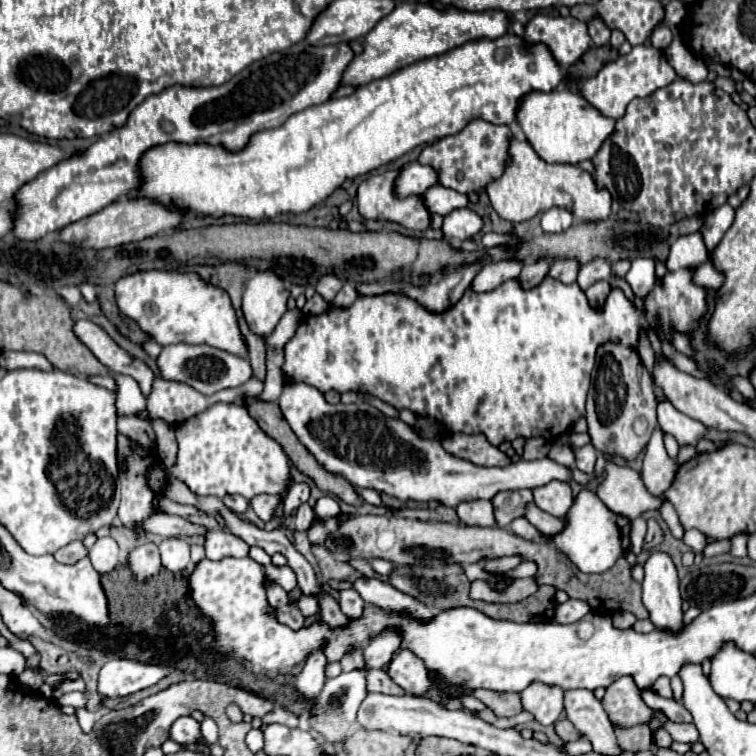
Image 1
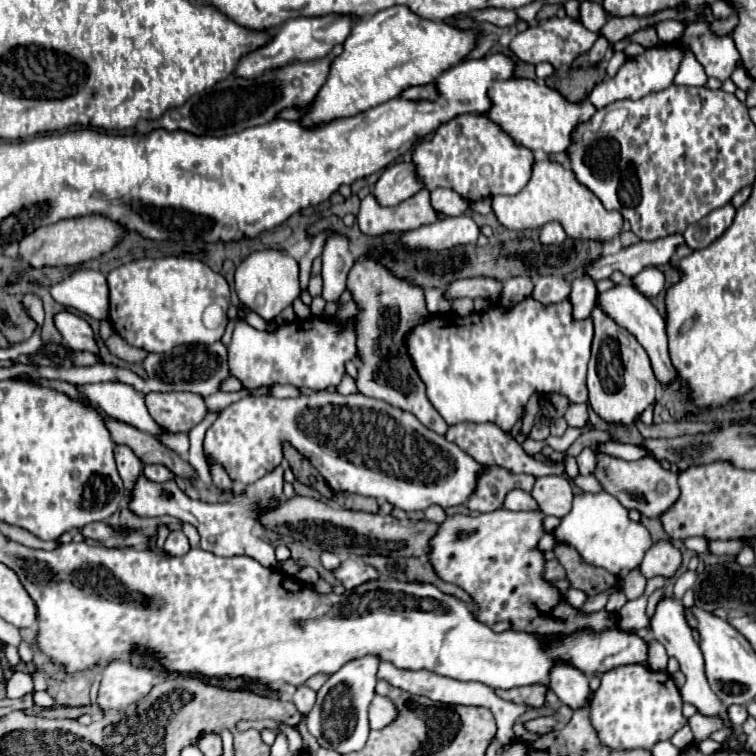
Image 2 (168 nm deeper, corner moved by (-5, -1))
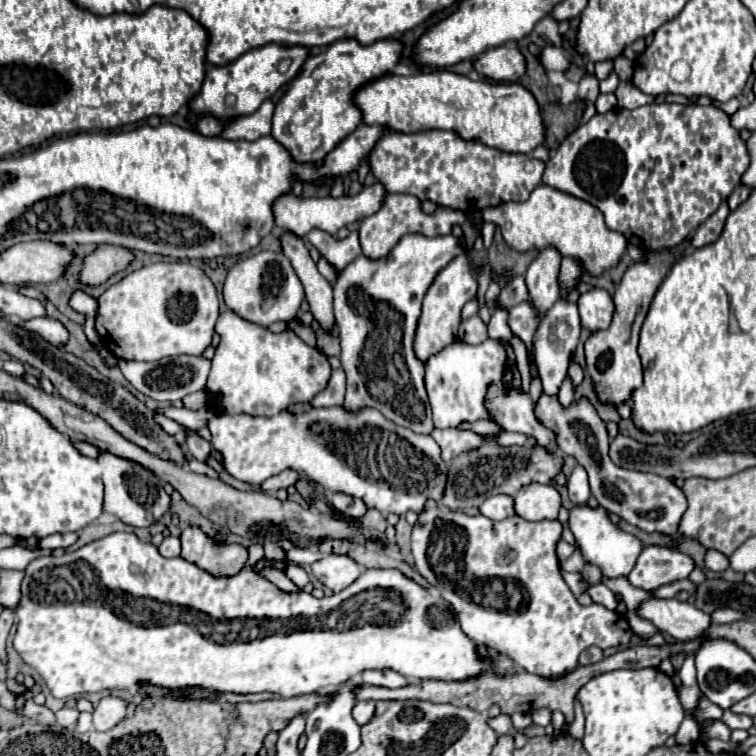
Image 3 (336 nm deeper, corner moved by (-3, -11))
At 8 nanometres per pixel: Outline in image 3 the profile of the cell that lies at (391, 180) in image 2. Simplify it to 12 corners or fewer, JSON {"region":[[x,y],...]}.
{"region":[[364,187],[356,197],[274,203],[274,219],[300,237],[312,229],[336,235],[382,207],[386,187]]}

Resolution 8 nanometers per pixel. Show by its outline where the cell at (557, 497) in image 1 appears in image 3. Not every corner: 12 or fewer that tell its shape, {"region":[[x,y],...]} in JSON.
{"region":[[532,483],[518,491],[516,513],[528,521],[558,519],[554,485]]}

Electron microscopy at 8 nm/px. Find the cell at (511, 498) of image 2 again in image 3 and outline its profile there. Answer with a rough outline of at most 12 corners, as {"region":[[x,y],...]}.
{"region":[[496,495],[480,505],[488,519],[514,517],[514,497]]}

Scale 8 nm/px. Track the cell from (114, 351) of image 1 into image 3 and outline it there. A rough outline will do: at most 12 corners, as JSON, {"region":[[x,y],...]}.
{"region":[[50,317],[30,319],[24,327],[56,347],[68,343],[68,329]]}

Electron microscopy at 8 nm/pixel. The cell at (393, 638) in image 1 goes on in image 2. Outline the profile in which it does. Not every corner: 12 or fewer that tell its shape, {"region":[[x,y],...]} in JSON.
{"region":[[378,657],[342,665],[318,691],[308,731],[342,755],[368,739]]}

